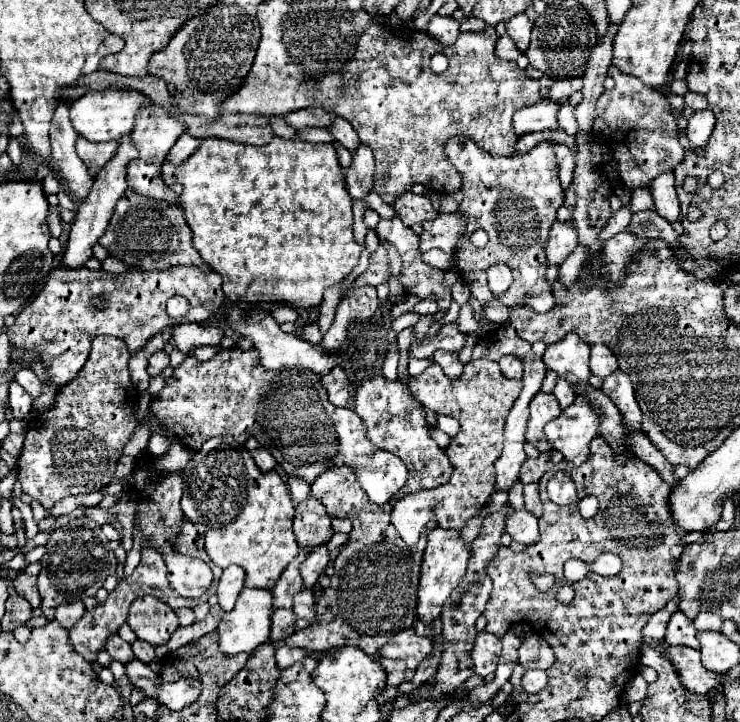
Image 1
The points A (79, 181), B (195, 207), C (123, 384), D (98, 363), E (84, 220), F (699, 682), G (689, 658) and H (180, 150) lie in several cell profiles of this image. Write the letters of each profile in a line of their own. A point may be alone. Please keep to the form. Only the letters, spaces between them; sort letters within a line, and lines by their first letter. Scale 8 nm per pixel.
A
B
C D
E
F G
H

